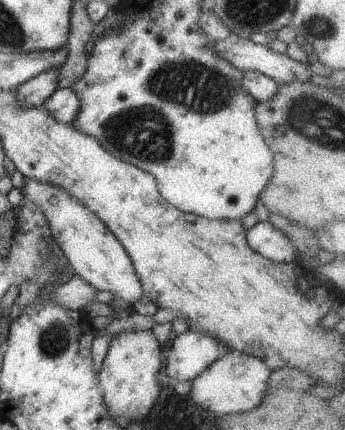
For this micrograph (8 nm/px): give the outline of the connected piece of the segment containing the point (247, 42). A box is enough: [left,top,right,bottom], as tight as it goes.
[212,33,313,85]

